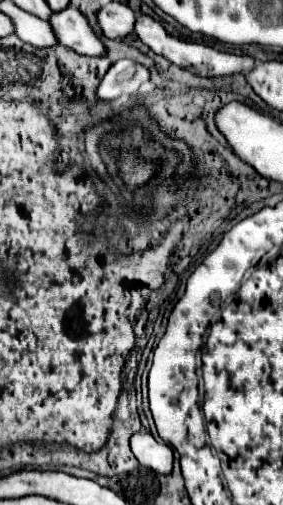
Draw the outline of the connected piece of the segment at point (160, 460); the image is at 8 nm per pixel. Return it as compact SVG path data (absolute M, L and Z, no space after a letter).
M139 431L131 437L131 451L143 467L161 475L171 473L173 449L167 443L157 441L149 431Z

